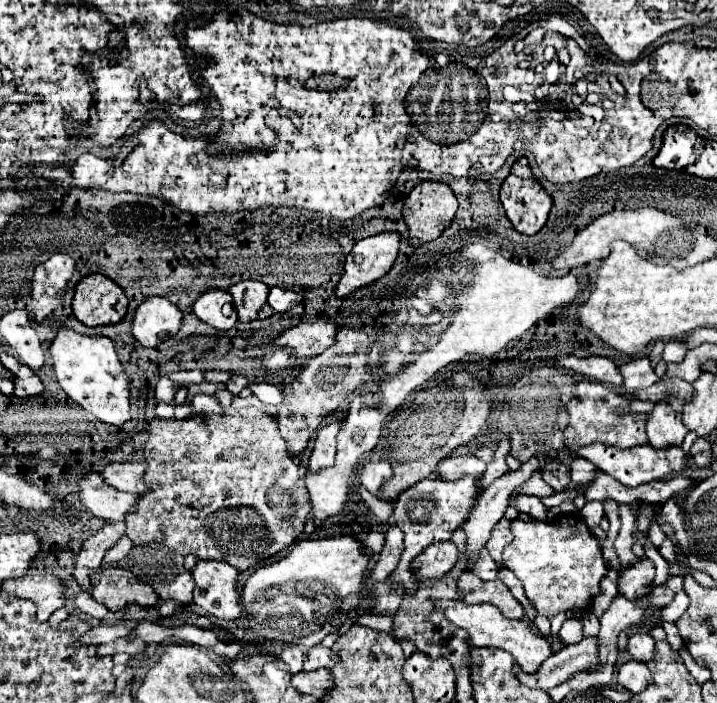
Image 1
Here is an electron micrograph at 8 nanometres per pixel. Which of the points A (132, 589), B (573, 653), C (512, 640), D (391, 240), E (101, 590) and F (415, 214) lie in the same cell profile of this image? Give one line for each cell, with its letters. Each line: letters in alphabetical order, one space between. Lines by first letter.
A E
B
C
D
F

